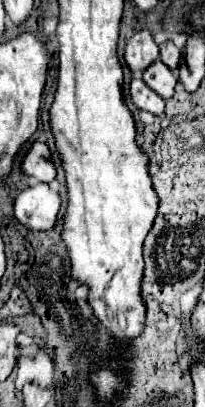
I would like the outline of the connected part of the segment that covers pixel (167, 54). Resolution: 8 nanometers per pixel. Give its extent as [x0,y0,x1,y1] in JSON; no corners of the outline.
[161,41,181,69]

